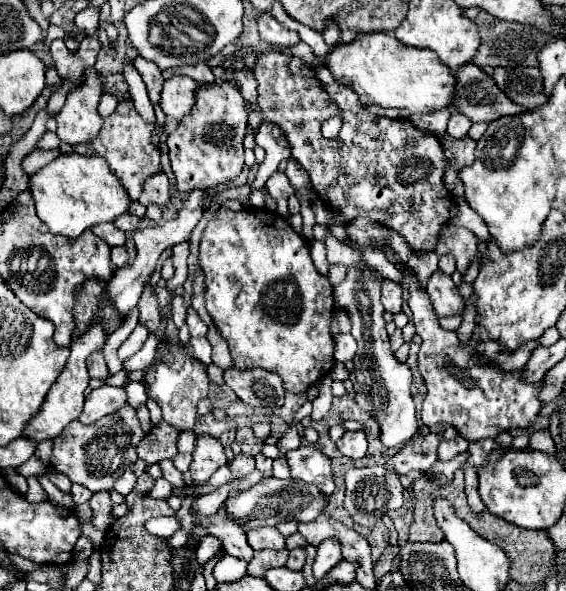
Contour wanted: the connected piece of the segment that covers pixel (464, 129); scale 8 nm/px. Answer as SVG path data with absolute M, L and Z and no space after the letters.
M457 112L451 114L449 126L447 126L447 134L449 134L449 136L453 136L453 138L463 138L463 136L467 136L469 128L471 128L471 120L467 120L465 114L457 114Z

